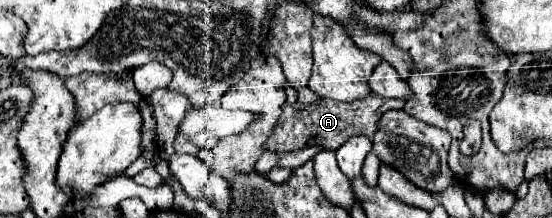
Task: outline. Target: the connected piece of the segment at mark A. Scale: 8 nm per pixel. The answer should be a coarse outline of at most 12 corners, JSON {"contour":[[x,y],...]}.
{"contour":[[376,94],[350,104],[284,104],[266,148],[338,150],[356,132],[372,136],[400,100]]}

